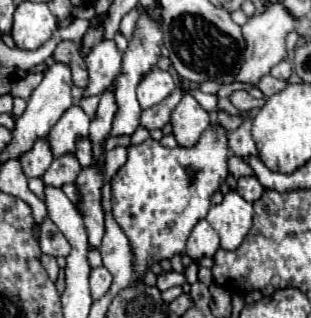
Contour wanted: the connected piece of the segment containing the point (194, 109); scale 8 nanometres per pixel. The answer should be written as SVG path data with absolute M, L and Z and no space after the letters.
M187 92L171 114L173 134L181 146L195 146L199 136L209 126L209 114L197 104L197 100Z

